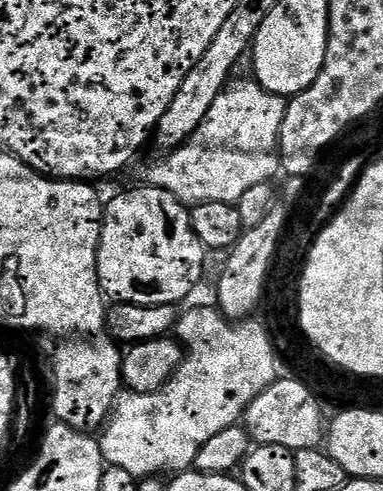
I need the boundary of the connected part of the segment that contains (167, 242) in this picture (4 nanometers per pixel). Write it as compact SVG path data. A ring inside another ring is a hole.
M142 185L132 191L123 191L116 199L107 199L103 209L101 241L97 253L99 286L108 300L133 305L176 305L194 289L203 278L202 241L193 233L190 210L173 193L160 187Z

